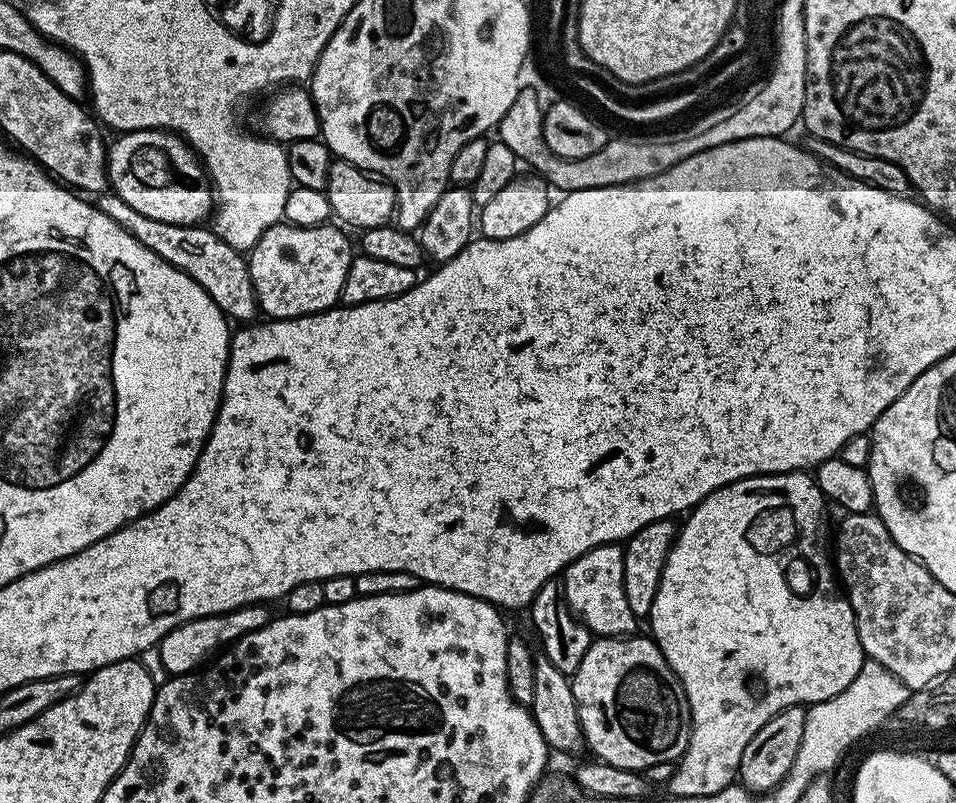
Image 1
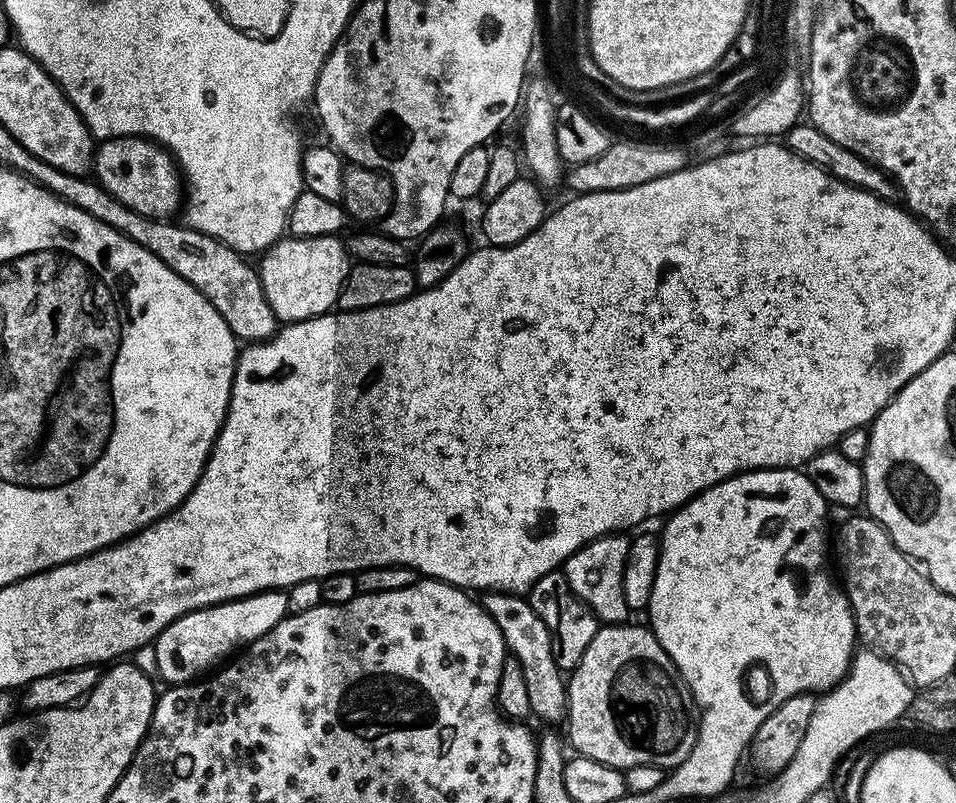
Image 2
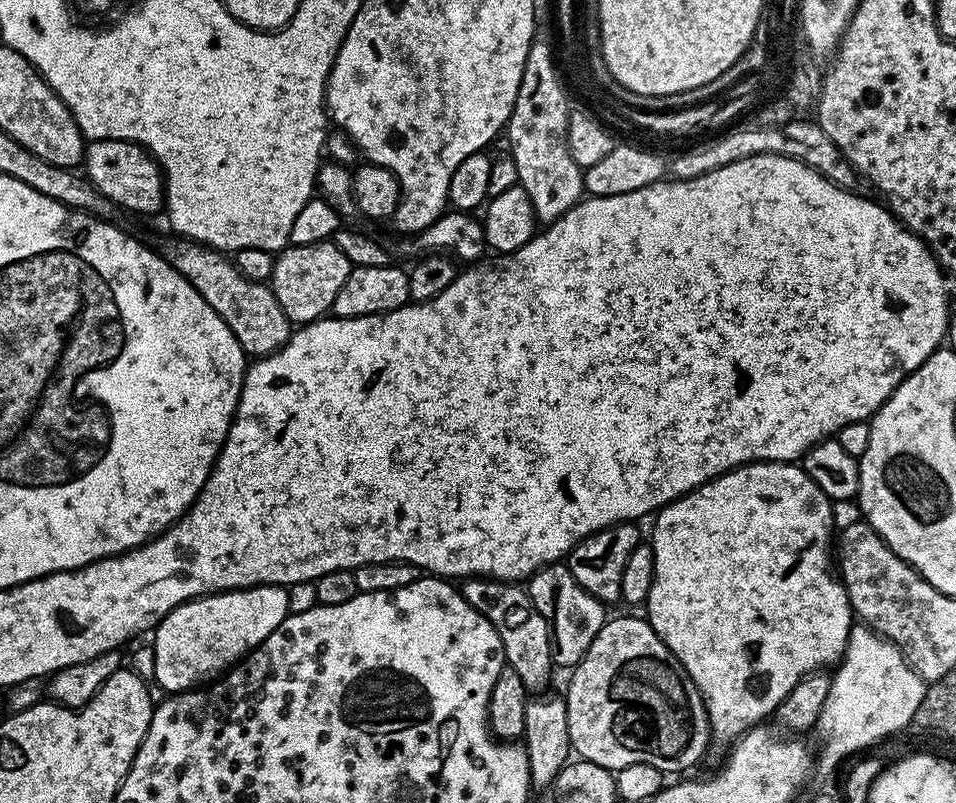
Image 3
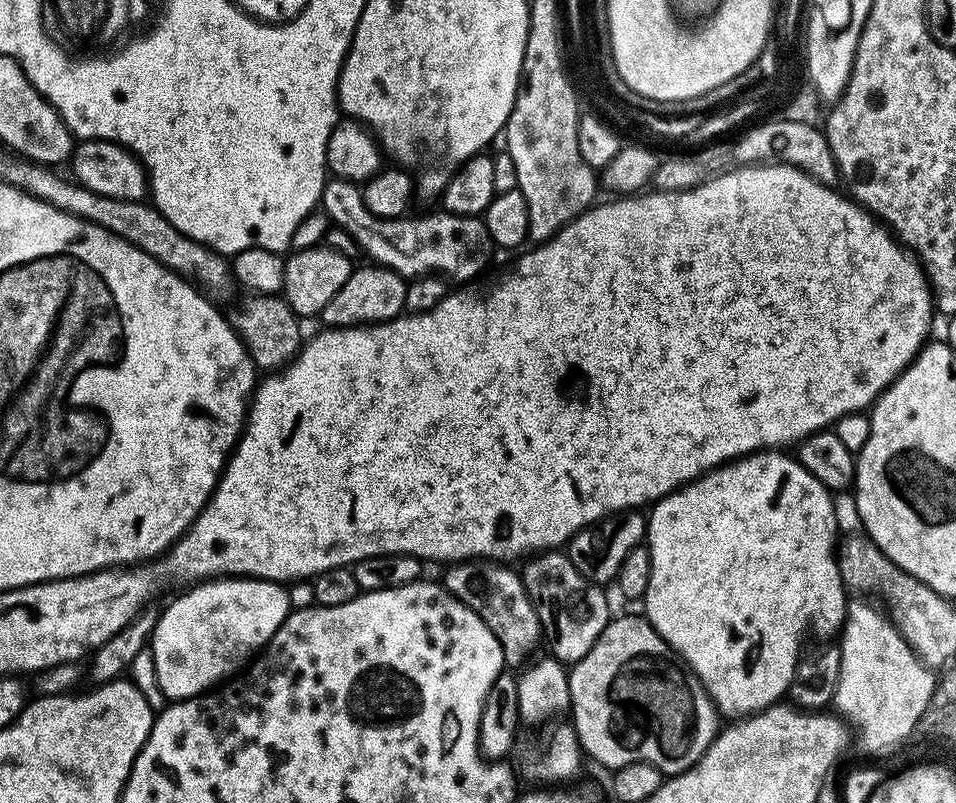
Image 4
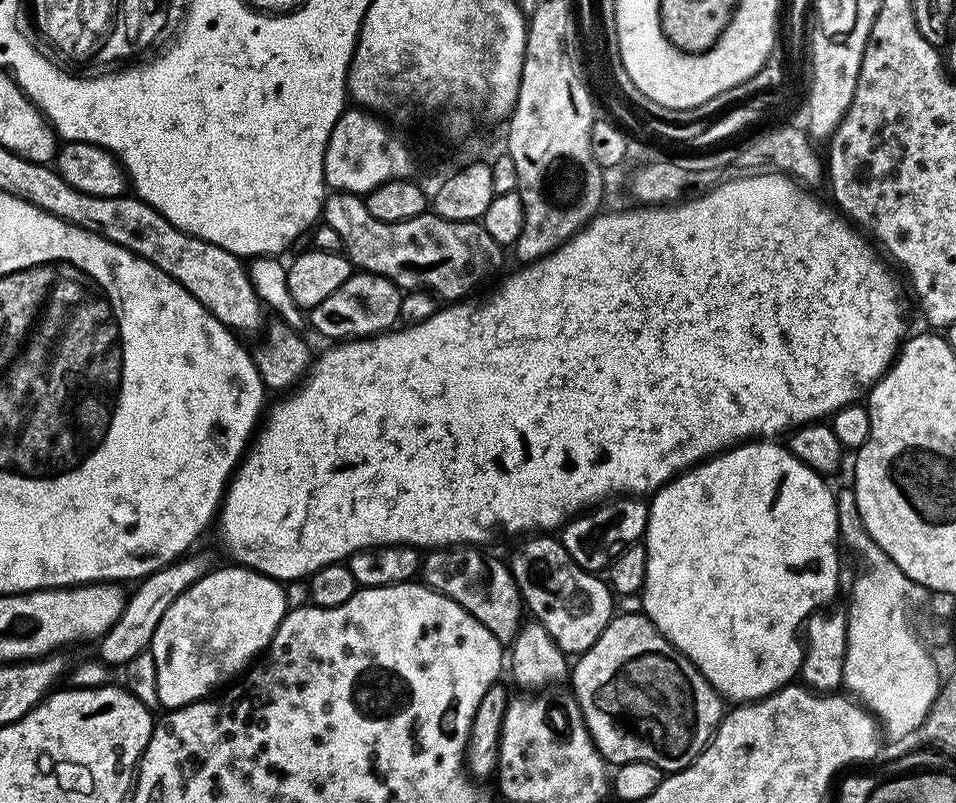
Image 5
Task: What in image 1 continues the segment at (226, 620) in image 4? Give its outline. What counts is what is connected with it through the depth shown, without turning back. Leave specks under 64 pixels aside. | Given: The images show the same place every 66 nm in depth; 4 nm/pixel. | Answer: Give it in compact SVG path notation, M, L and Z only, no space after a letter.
M247 604L245 608L239 608L226 614L214 614L206 618L191 620L170 630L170 634L163 636L158 645L159 667L167 670L169 677L185 676L187 672L197 671L217 650L231 645L238 637L245 636L247 632L258 630L262 625L268 623L270 619L268 610L263 604Z

